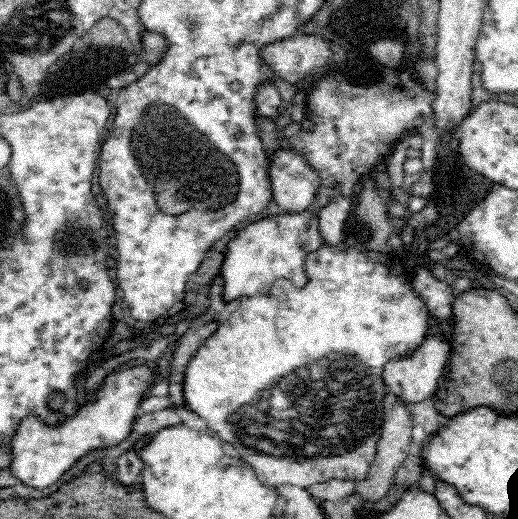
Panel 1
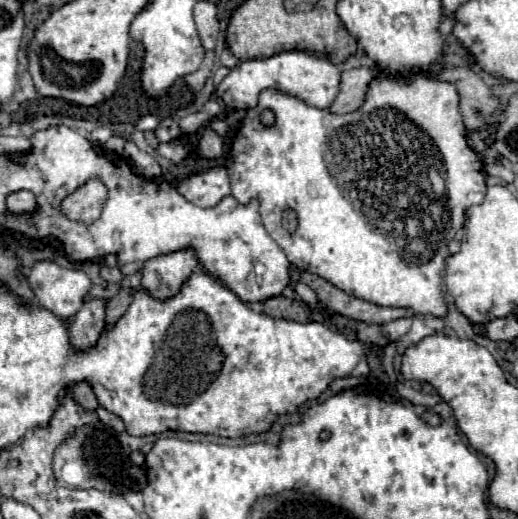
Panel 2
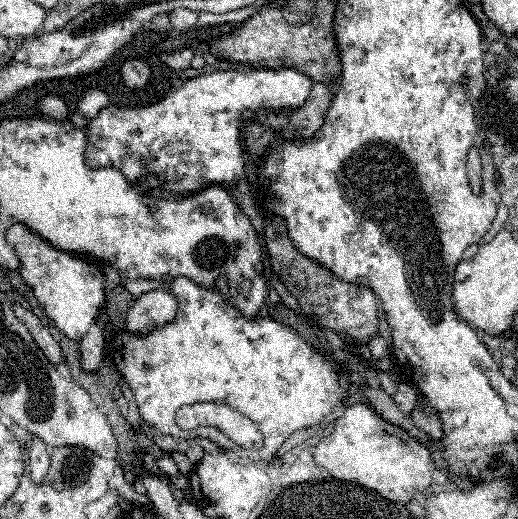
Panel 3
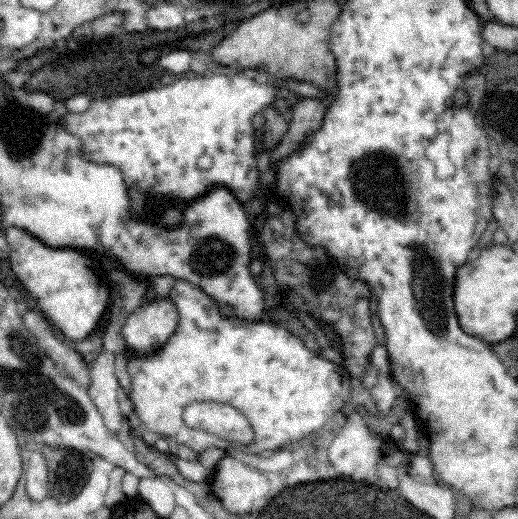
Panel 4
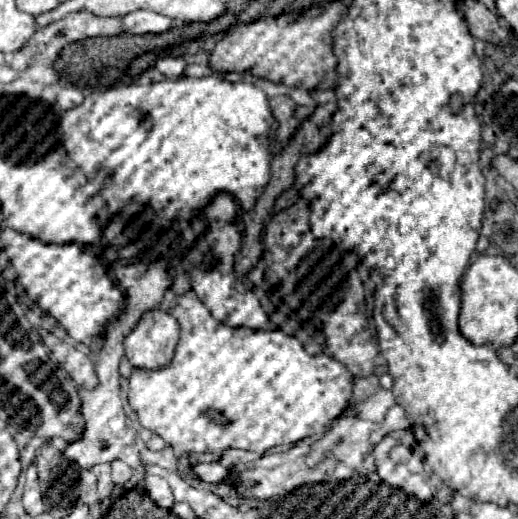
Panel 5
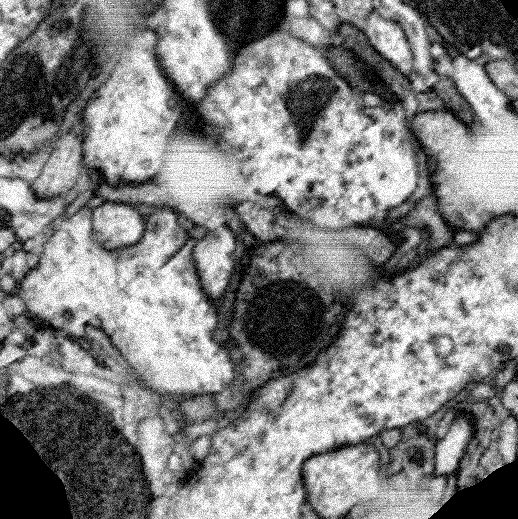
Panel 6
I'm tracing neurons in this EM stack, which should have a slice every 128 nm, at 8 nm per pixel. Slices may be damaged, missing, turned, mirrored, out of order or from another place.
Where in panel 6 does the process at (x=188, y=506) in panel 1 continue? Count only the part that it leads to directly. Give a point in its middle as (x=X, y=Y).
(x=334, y=482)

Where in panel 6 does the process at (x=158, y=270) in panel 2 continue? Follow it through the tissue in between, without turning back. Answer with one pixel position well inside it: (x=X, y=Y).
(x=117, y=227)

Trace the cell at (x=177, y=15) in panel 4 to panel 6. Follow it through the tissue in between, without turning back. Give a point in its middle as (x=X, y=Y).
(x=389, y=41)

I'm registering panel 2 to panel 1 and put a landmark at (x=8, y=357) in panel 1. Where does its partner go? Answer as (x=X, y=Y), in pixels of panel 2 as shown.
(x=420, y=476)

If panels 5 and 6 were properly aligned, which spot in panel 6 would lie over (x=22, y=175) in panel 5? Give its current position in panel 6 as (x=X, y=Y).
(x=204, y=20)

